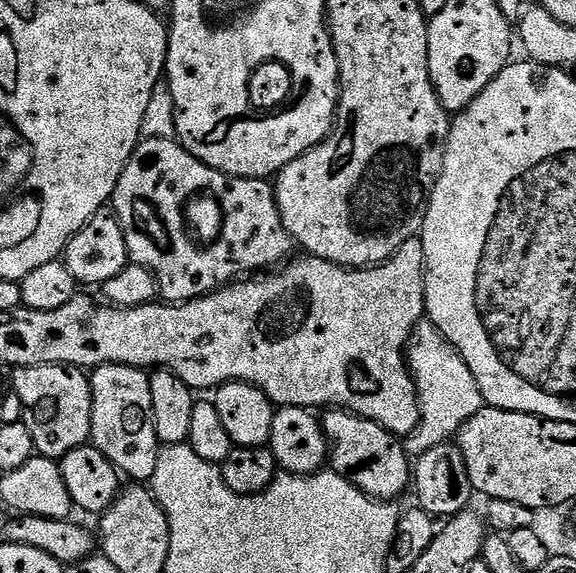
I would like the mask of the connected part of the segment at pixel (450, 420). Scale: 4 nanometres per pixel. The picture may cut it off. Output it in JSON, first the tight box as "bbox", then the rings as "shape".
{"bbox":[406,320,486,456],"shape":[[[421,320],[418,323],[408,342],[406,357],[420,400],[420,422],[414,432],[407,435],[406,449],[409,455],[419,456],[457,435],[466,420],[485,409],[486,403],[462,356],[431,322]]]}

